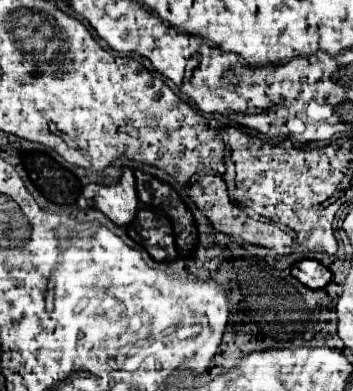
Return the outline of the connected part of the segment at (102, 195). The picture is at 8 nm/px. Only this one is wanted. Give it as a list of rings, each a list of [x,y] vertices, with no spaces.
[[[122,167],[120,179],[112,185],[102,185],[102,183],[86,185],[80,193],[78,205],[80,207],[94,205],[116,225],[128,225],[130,221],[134,221],[138,211],[138,195],[132,169]]]

